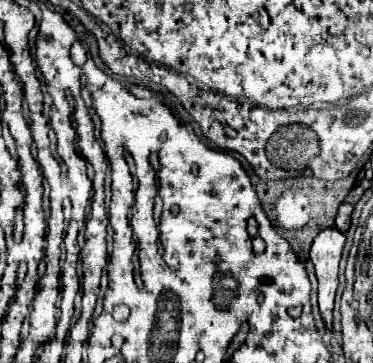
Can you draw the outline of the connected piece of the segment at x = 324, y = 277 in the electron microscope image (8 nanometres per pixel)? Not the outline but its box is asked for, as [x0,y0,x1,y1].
[311,227,345,329]

